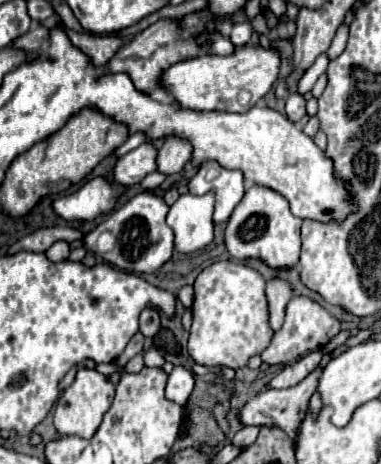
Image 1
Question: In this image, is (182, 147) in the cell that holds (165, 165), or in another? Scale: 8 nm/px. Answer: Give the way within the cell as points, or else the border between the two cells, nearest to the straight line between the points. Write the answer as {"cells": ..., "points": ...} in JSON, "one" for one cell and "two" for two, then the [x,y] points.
{"cells":"one","points":[[174,152]]}

